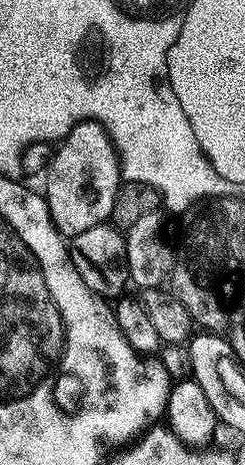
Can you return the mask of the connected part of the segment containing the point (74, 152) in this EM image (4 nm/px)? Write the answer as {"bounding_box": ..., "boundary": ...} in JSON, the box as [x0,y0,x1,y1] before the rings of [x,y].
{"bounding_box":[43,121,122,239],"boundary":[[[80,121],[70,129],[68,135],[62,137],[54,148],[49,168],[43,174],[45,189],[43,196],[55,227],[66,238],[72,239],[79,231],[87,231],[87,227],[104,225],[113,216],[117,192],[122,187],[121,162],[117,160],[117,152],[108,133],[97,121]]]}

